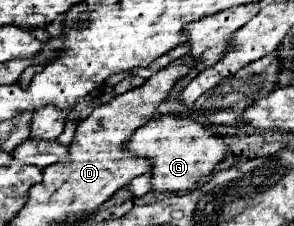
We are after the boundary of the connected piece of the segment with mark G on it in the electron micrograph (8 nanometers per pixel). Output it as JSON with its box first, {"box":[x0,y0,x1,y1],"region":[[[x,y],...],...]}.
{"box":[125,115,229,191],"region":[[[161,115],[159,119],[149,121],[145,127],[137,129],[131,141],[125,145],[135,155],[149,157],[153,161],[153,191],[187,191],[191,189],[199,177],[213,173],[215,165],[227,157],[229,147],[225,145],[223,137],[207,129],[195,119],[179,117],[179,115]]]}

